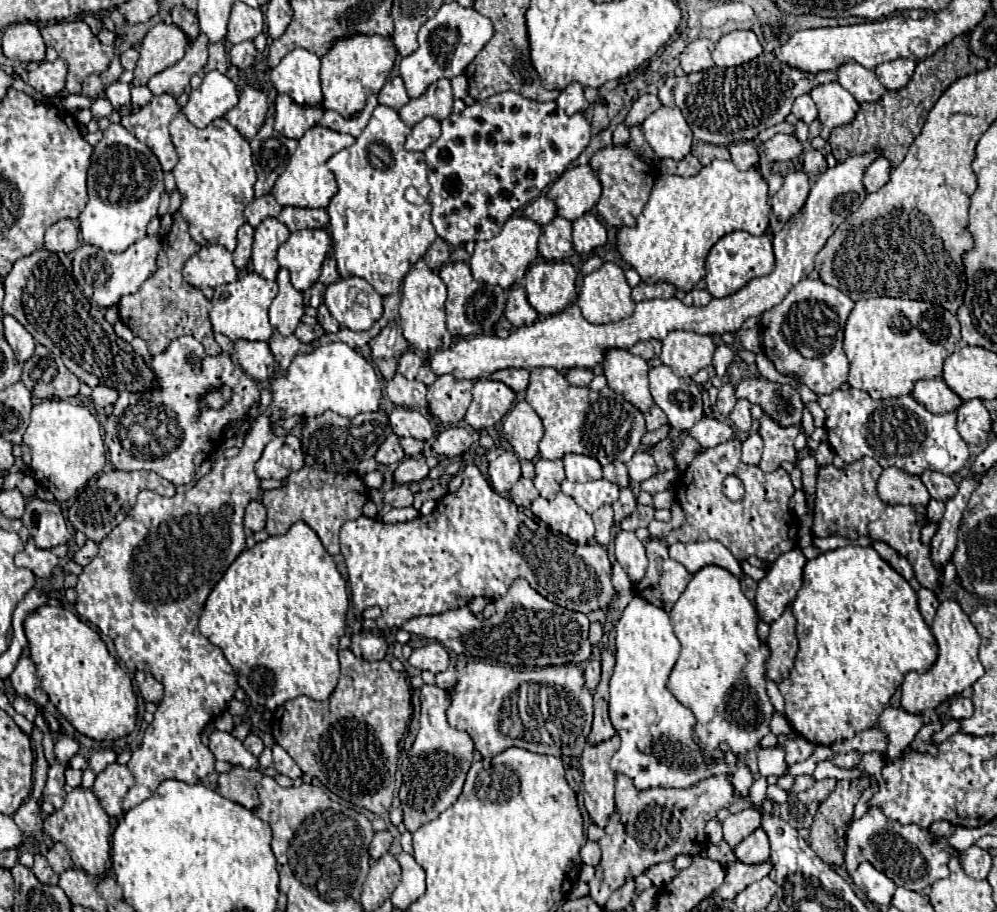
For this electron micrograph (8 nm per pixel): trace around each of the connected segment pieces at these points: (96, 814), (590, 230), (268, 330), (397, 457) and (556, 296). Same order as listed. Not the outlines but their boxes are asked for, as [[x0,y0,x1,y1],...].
[[44,787,110,877],[572,213,606,253],[210,273,278,341],[376,435,404,465],[524,261,576,315]]

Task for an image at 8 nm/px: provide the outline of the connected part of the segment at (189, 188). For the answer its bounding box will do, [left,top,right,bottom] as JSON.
[170,113,256,251]

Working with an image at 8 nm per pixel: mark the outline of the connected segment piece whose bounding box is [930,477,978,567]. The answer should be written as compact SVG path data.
M966 477L960 487L958 493L954 495L954 499L946 501L946 513L944 519L936 531L936 535L930 541L930 559L932 563L938 563L938 567L942 567L946 561L950 561L954 547L956 547L956 535L958 535L958 525L964 513L964 507L970 499L970 493L978 487L978 483L972 481L972 477Z

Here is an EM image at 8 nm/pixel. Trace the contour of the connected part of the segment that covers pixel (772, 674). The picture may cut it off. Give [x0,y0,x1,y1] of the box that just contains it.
[766,607,798,683]

